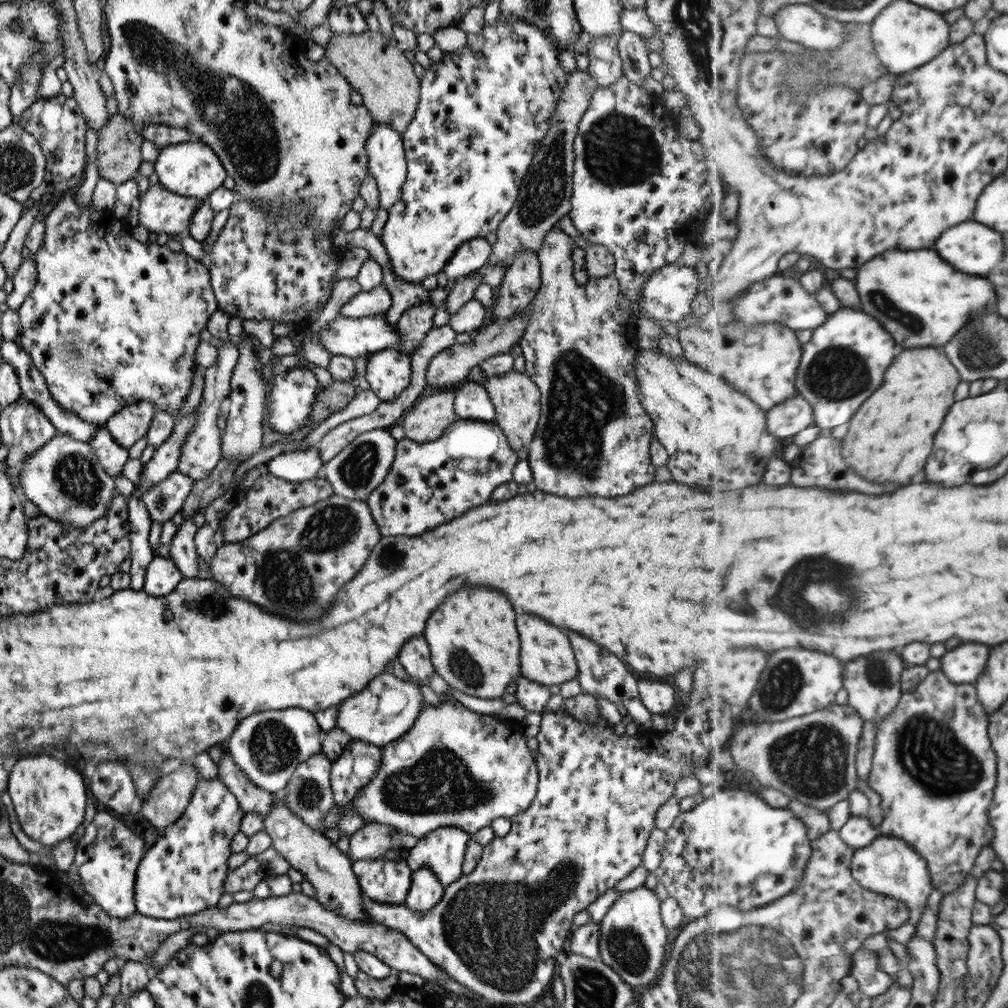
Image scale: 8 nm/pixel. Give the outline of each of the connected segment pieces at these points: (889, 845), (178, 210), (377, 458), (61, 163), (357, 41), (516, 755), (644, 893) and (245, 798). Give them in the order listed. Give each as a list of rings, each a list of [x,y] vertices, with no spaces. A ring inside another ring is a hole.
[[[882,834],[870,847],[857,849],[852,863],[854,878],[872,892],[903,900],[911,908],[911,919],[902,928],[885,932],[888,938],[908,945],[919,931],[920,921],[927,910],[928,898],[935,891],[931,866],[907,840]]]
[[[160,184],[139,195],[139,223],[150,232],[186,234],[199,207],[199,199],[166,191]]]
[[[389,428],[372,429],[359,434],[340,452],[337,452],[334,458],[323,465],[324,477],[331,484],[334,495],[366,502],[368,495],[381,484],[391,469],[397,442],[398,440],[390,435]]]
[[[58,96],[36,99],[27,110],[20,114],[16,123],[36,138],[46,158],[45,186],[47,193],[66,194],[77,190],[85,178],[86,120],[74,97]]]
[[[366,31],[360,33],[359,35],[354,35],[353,33],[350,34],[336,34],[332,35],[332,38],[328,42],[327,47],[325,48],[326,57],[328,60],[336,67],[342,76],[345,76],[348,79],[348,82],[351,84],[351,88],[355,88],[363,98],[363,105],[367,108],[374,119],[375,123],[380,124],[388,124],[392,130],[396,130],[400,135],[402,135],[406,128],[408,128],[408,124],[412,122],[415,118],[416,110],[418,109],[418,103],[420,100],[420,79],[415,75],[413,63],[408,60],[408,58],[404,55],[403,51],[397,46],[397,44],[390,38],[384,37],[381,32],[373,32],[373,31]]]
[[[446,697],[436,706],[428,703],[421,708],[414,726],[404,736],[383,746],[380,768],[355,798],[353,811],[367,822],[389,825],[416,838],[442,826],[461,828],[471,835],[490,826],[496,818],[520,814],[534,800],[539,772],[536,753],[528,749],[527,739],[522,728],[515,734],[507,732],[496,716],[471,711],[454,697]]]
[[[645,886],[621,893],[600,923],[599,951],[604,964],[613,968],[624,982],[631,986],[646,986],[656,981],[664,960],[664,948],[668,944],[668,930],[661,919],[661,900]]]
[[[224,753],[217,764],[217,778],[236,797],[240,808],[245,813],[256,813],[266,818],[273,810],[275,793],[265,791],[256,786],[232,760],[228,753]]]

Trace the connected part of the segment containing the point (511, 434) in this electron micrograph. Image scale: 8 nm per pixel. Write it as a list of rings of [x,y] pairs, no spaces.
[[[515,368],[502,376],[489,376],[484,384],[484,389],[488,392],[495,408],[494,422],[501,428],[501,432],[507,435],[511,449],[521,456],[525,455],[529,444],[533,441],[540,420],[540,389],[528,378],[525,372],[521,373]]]

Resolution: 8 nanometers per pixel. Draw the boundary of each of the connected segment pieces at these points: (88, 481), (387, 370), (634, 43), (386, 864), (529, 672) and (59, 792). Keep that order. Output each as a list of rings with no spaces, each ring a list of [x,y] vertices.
[[[57,433],[40,450],[33,452],[19,472],[23,498],[35,504],[42,515],[84,528],[102,518],[115,496],[115,482],[99,463],[92,447]]]
[[[384,349],[367,358],[366,380],[382,401],[392,401],[410,385],[411,357],[397,349]]]
[[[622,32],[617,39],[617,47],[622,59],[623,76],[636,86],[643,86],[643,82],[649,77],[650,66],[644,36],[635,32]]]
[[[383,858],[371,861],[358,860],[353,862],[352,870],[361,888],[362,894],[374,902],[384,902],[388,904],[401,904],[407,897],[414,866],[408,860],[389,860]]]
[[[516,616],[516,626],[520,632],[520,662],[521,674],[528,680],[546,685],[562,684],[576,679],[578,672],[577,661],[570,639],[560,628],[548,624],[546,620],[534,616]]]
[[[50,756],[20,760],[10,771],[7,790],[24,834],[42,845],[57,845],[72,836],[84,822],[86,796],[88,798],[84,778]]]

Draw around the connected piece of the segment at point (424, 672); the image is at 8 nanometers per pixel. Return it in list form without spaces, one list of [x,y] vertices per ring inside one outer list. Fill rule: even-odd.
[[[424,636],[412,637],[406,644],[403,644],[397,660],[410,678],[419,683],[425,682],[435,673],[429,646]]]

